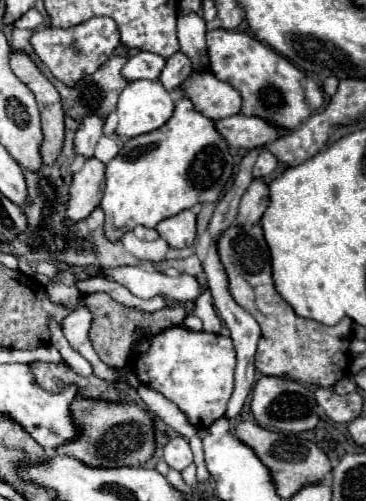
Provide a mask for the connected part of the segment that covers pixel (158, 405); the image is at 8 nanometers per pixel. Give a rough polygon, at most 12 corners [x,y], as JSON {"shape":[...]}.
{"shape":[[148,386],[138,394],[150,412],[190,442],[198,482],[210,474],[202,464],[202,438],[186,414]]}

